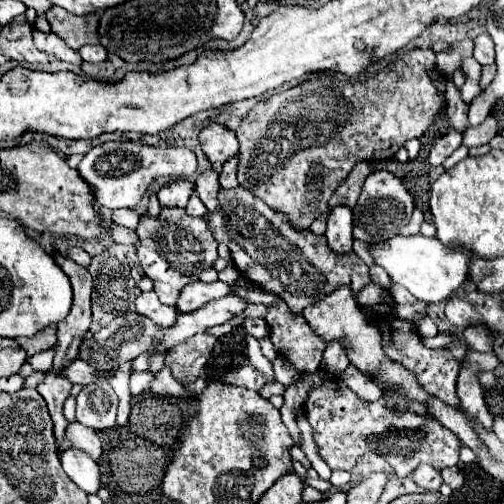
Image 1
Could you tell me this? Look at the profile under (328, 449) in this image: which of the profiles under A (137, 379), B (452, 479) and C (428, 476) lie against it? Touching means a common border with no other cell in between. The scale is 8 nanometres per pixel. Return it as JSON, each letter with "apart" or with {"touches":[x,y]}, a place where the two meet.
{"A":"apart","B":{"touches":[448,466]},"C":{"touches":[426,463]}}

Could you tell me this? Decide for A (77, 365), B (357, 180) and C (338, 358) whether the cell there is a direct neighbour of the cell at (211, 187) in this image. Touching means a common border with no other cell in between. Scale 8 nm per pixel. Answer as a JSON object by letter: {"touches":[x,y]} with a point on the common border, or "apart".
{"A":"apart","B":"apart","C":"apart"}

